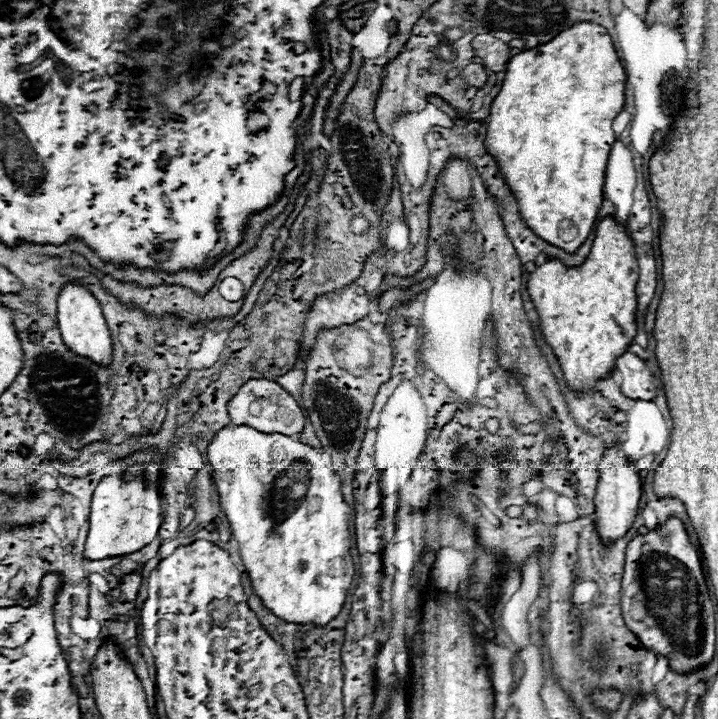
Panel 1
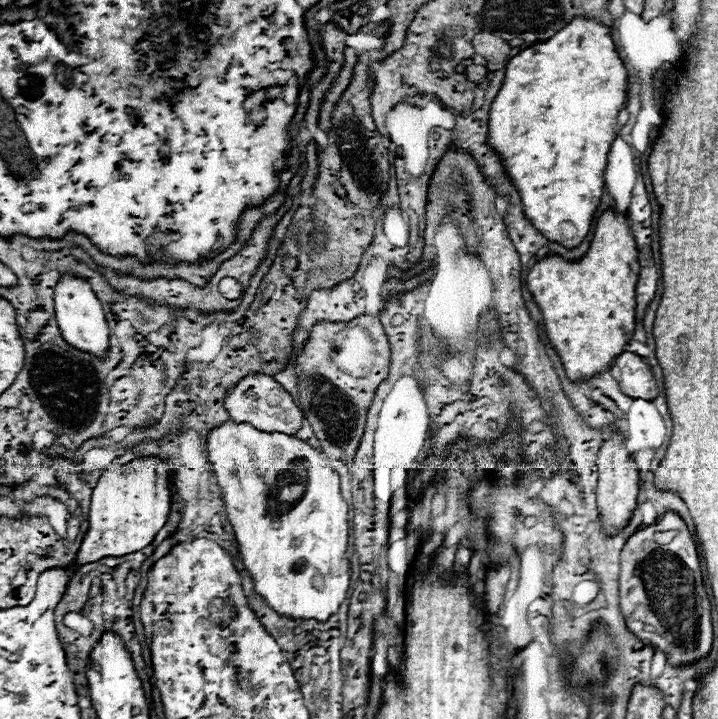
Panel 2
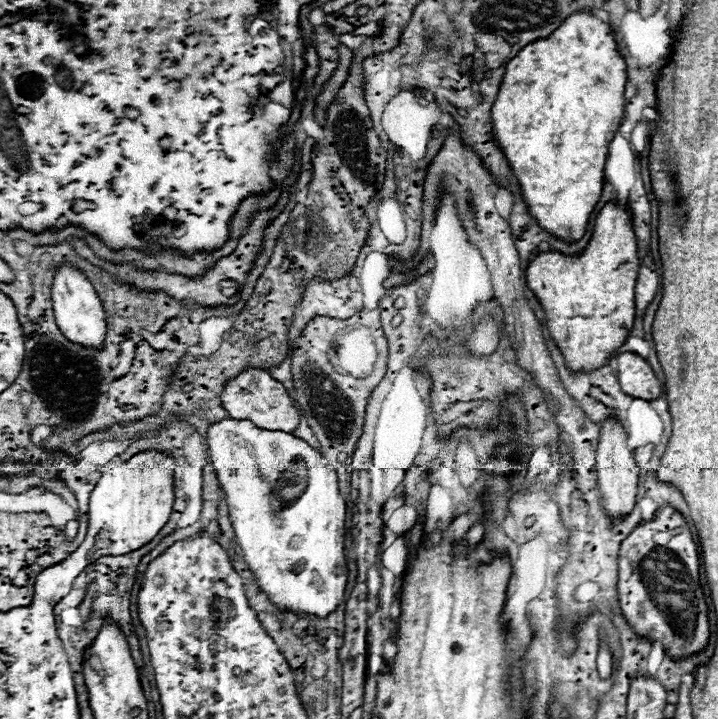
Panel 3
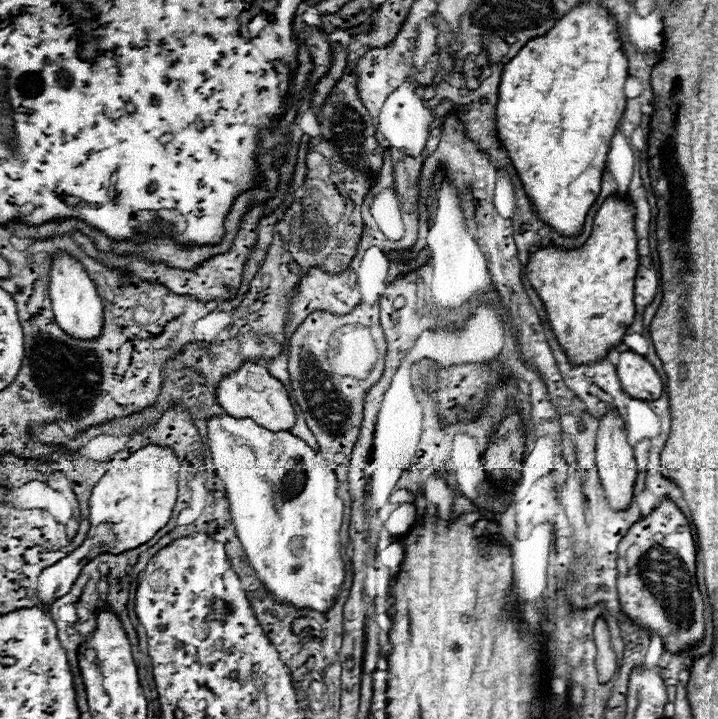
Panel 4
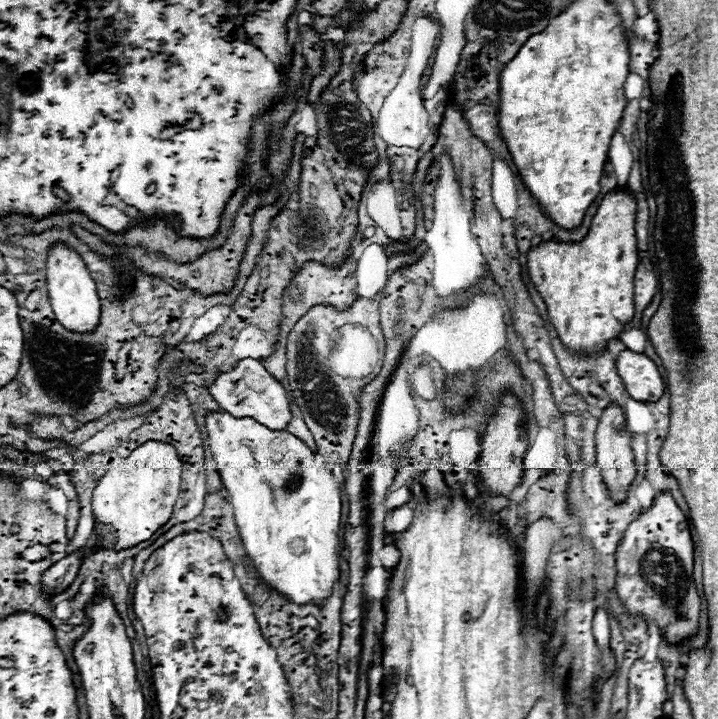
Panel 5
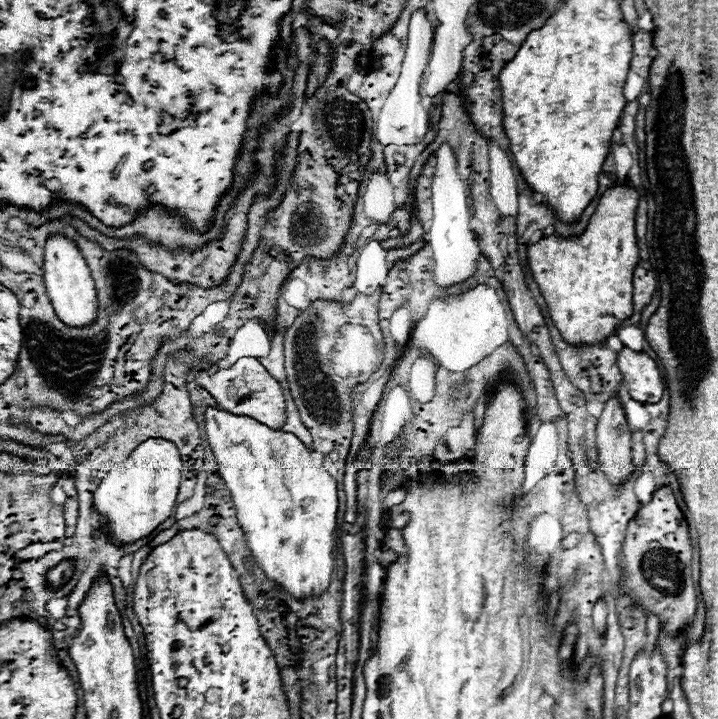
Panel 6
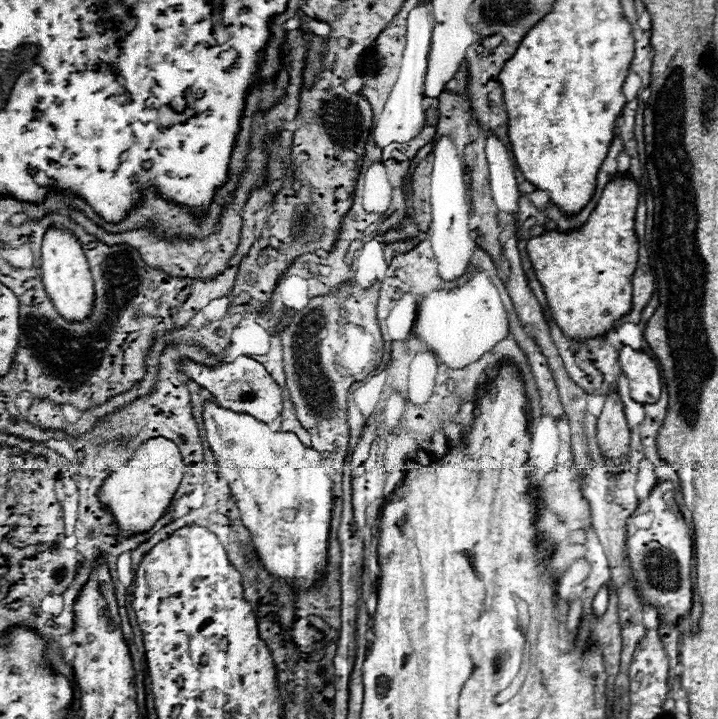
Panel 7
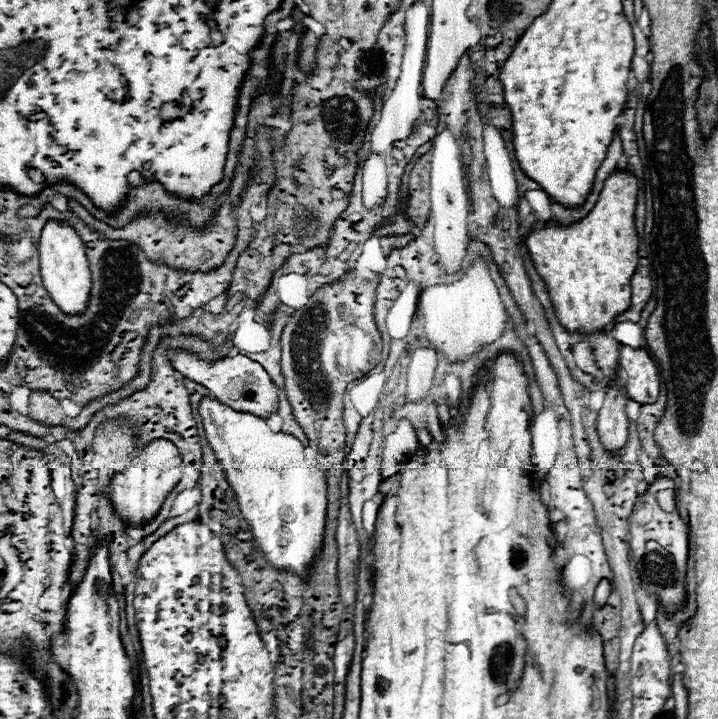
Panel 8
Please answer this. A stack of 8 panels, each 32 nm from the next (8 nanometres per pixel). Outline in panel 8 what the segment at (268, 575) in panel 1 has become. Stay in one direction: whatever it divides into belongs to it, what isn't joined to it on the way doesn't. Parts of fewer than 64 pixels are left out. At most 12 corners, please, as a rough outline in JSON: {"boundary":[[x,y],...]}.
{"boundary":[[198,406],[254,542],[298,574],[322,546],[324,472],[302,442]]}

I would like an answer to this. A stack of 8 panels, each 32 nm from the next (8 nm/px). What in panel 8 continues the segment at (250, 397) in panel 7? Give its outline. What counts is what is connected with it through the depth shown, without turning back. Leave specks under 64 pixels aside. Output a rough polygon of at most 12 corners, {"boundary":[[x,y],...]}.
{"boundary":[[168,350],[180,374],[234,410],[266,418],[278,388],[242,354]]}

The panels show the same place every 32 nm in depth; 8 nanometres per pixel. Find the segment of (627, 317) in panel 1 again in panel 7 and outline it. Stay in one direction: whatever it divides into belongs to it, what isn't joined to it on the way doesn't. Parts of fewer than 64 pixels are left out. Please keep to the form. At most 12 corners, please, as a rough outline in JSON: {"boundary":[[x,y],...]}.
{"boundary":[[614,176],[588,220],[528,240],[566,336],[632,304],[638,184]]}

